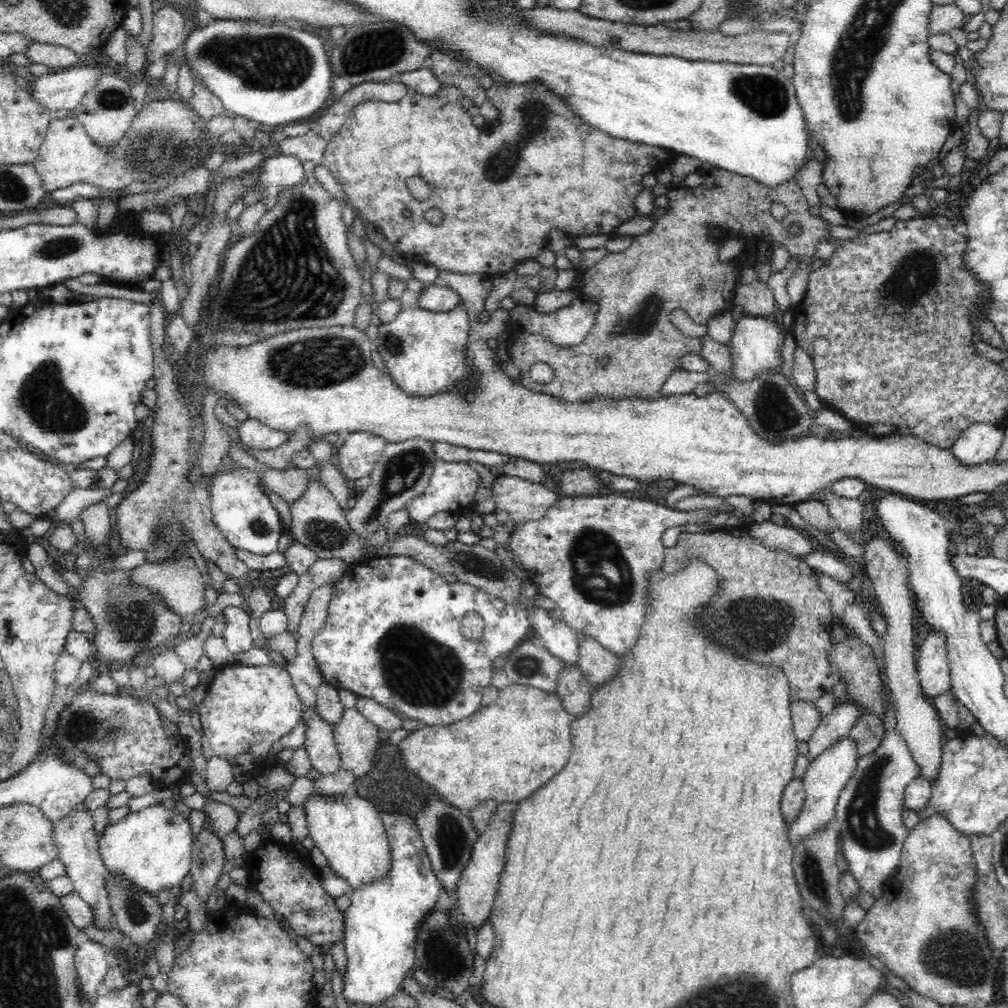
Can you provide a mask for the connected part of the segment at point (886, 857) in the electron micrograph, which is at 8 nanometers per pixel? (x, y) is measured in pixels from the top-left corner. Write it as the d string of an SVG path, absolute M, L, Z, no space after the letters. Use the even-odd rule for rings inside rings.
M890 712L886 716L884 726L884 738L876 750L872 753L860 757L857 761L857 766L850 781L842 790L836 806L836 825L843 838L842 852L846 862L848 863L849 871L854 879L858 881L860 887L869 893L874 900L882 898L883 891L887 880L890 878L893 870L900 864L903 846L905 845L908 830L902 825L902 812L904 802L905 789L914 780L922 777L920 767L914 761L908 744L896 732L896 722L890 718Z

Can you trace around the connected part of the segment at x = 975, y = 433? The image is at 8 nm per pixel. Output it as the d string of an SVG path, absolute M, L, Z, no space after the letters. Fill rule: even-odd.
M974 424L950 448L952 457L966 467L989 463L1004 440L1004 431L992 425Z

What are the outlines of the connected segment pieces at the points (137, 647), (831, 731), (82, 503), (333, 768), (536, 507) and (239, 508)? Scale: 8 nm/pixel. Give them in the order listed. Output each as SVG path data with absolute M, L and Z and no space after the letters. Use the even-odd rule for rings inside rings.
M131 570L104 574L90 571L90 577L83 581L80 591L80 600L84 602L97 630L92 646L99 658L107 663L129 660L141 650L164 646L180 632L180 617L174 611L168 611L166 605L156 599L146 587L130 587L130 572Z
M850 701L836 704L832 712L819 722L810 740L807 740L809 766L818 756L838 744L839 740L848 737L849 730L860 715L862 711Z
M72 489L72 492L62 500L55 508L52 518L55 524L72 524L73 520L79 517L84 507L96 504L110 496L110 489Z
M316 709L305 710L307 717L306 750L312 768L321 776L332 776L340 770L338 749L332 735L332 725L320 719Z
M506 474L496 478L491 494L493 513L506 512L511 527L540 520L557 501L556 494L544 486Z
M242 467L217 473L214 484L209 486L211 492L211 513L218 530L228 539L233 548L257 556L270 556L278 550L278 538L287 530L280 526L278 513L272 503L258 487L261 480L256 473Z

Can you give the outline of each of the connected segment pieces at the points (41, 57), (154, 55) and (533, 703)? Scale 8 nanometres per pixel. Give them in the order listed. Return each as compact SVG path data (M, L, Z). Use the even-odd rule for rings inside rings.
M31 41L22 53L29 62L45 65L50 71L78 66L78 57L63 46Z
M165 6L153 16L153 39L149 44L146 75L156 82L162 82L167 67L165 55L179 52L190 28L184 12L174 6Z
M510 684L499 691L494 704L481 707L472 716L450 726L420 726L401 740L397 750L405 771L420 780L428 793L438 796L469 817L482 802L496 801L497 806L526 800L556 774L562 772L572 756L572 717L568 715L556 694L542 692L526 685Z

